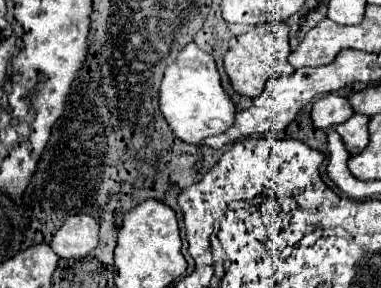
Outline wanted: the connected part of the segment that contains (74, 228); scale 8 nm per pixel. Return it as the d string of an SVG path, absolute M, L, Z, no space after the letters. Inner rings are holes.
M82 212L68 216L66 222L60 226L60 230L54 234L50 248L60 258L74 258L74 256L86 256L90 250L98 246L98 234L100 234L100 220L94 214Z

